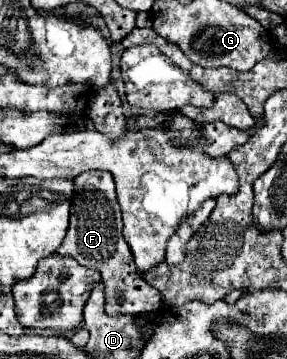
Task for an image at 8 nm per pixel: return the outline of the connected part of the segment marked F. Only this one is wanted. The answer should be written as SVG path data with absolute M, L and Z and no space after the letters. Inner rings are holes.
M87 172L75 178L75 194L71 204L71 222L63 244L59 246L61 256L75 258L81 266L91 270L99 270L103 286L105 286L105 312L109 316L131 314L139 316L143 312L155 312L161 308L159 292L149 286L143 276L139 276L131 248L123 238L123 222L119 216L119 204L115 196L113 176L107 172ZM117 294L125 296L125 302L117 302Z

